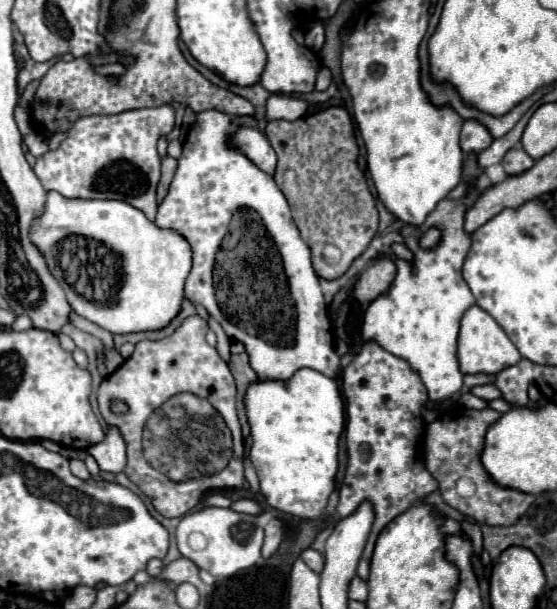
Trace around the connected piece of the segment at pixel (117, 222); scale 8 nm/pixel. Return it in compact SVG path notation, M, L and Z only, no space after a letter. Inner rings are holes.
M51 191L47 195L45 213L39 219L35 219L31 227L31 241L35 241L35 245L39 245L41 253L47 257L53 275L59 279L61 287L67 293L69 305L81 317L97 323L99 327L111 333L161 329L181 309L183 285L187 273L191 271L191 247L187 245L187 241L183 241L183 237L179 237L179 233L159 229L139 209L127 205L125 201L65 199L59 193ZM67 235L81 235L81 237L67 237ZM83 237L91 237L113 249L113 253L121 255L123 275L77 277L77 273L91 273L91 267L85 267L85 261L103 259L97 257L95 251L87 251L93 249L91 247L93 243L87 243L87 239Z

